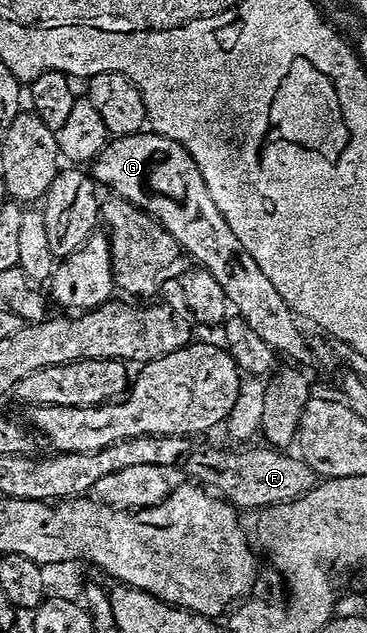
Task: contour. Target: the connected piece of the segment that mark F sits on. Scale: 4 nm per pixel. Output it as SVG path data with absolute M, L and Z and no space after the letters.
M268 446L247 450L227 450L225 448L201 448L190 451L184 457L183 465L194 481L216 490L234 508L260 510L273 504L286 504L310 492L319 482L316 472L300 456L272 449Z

